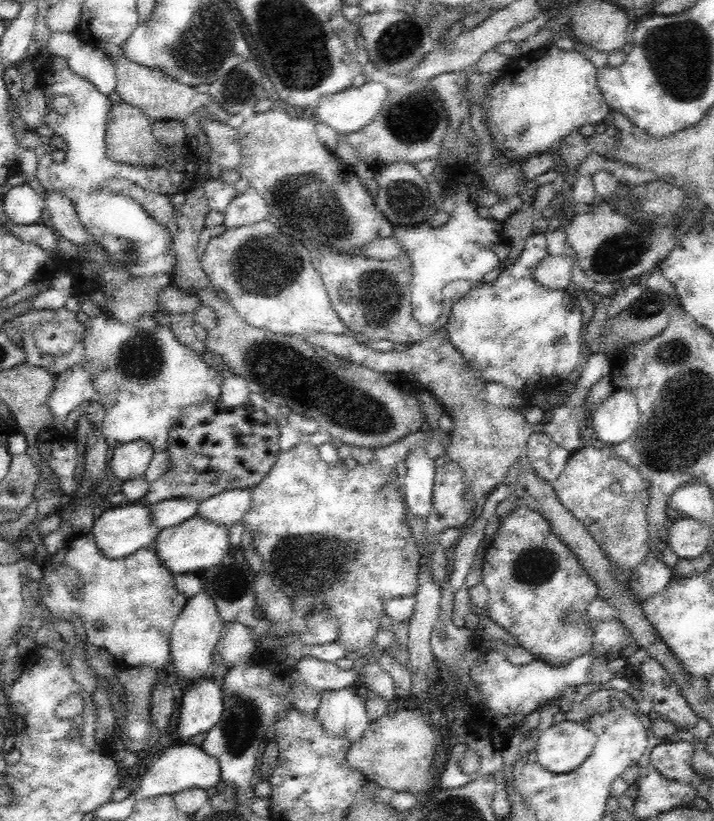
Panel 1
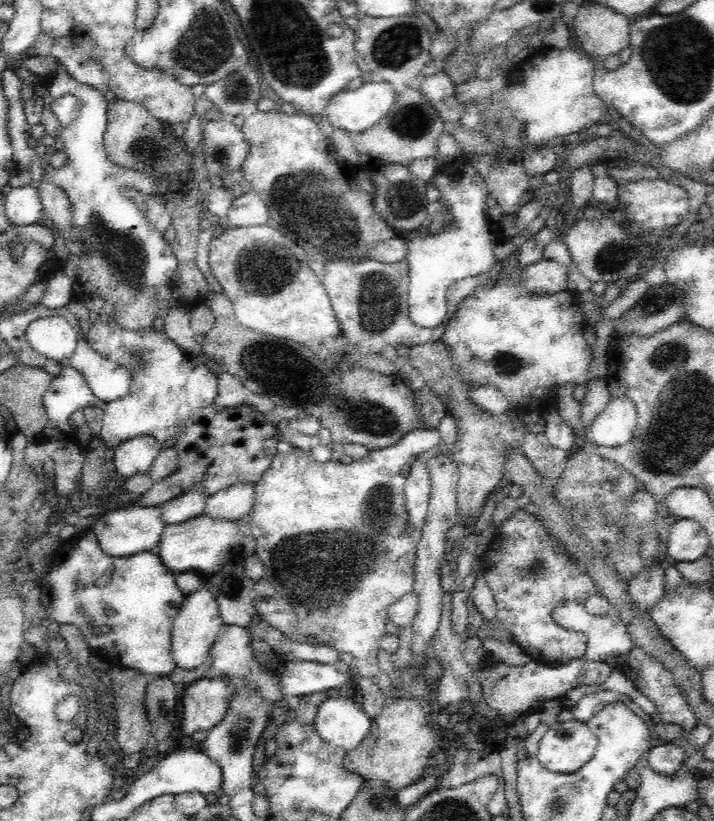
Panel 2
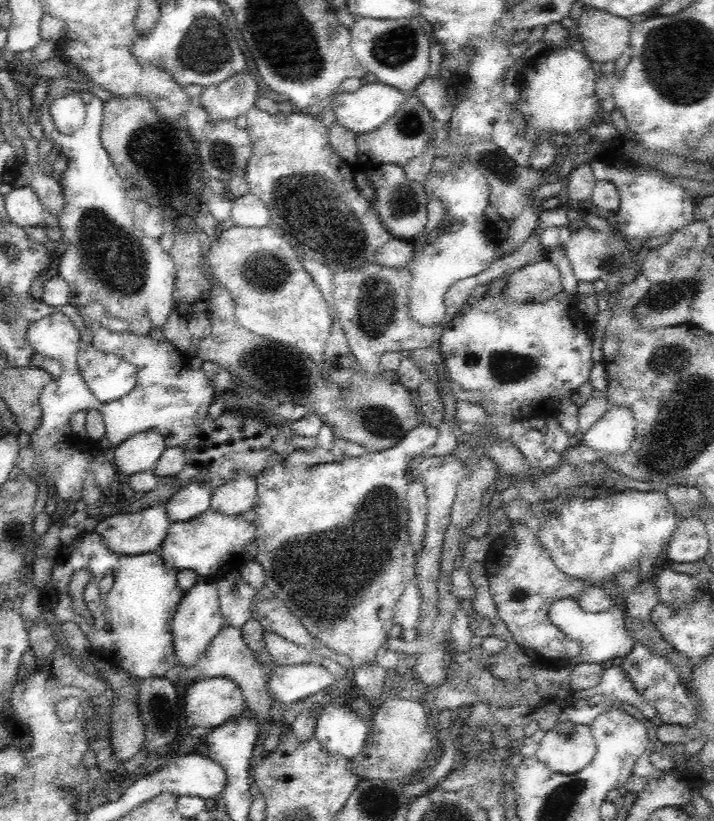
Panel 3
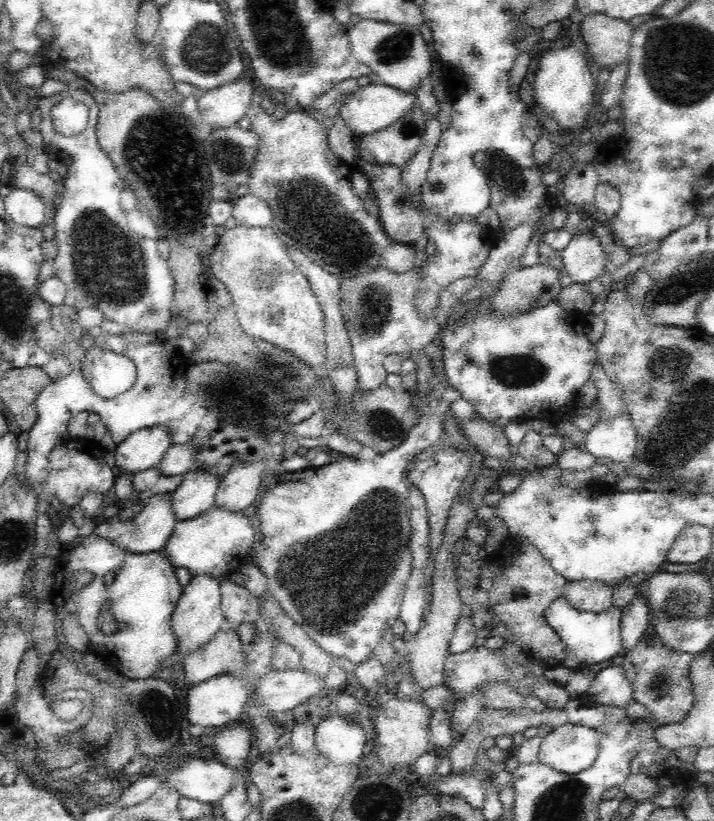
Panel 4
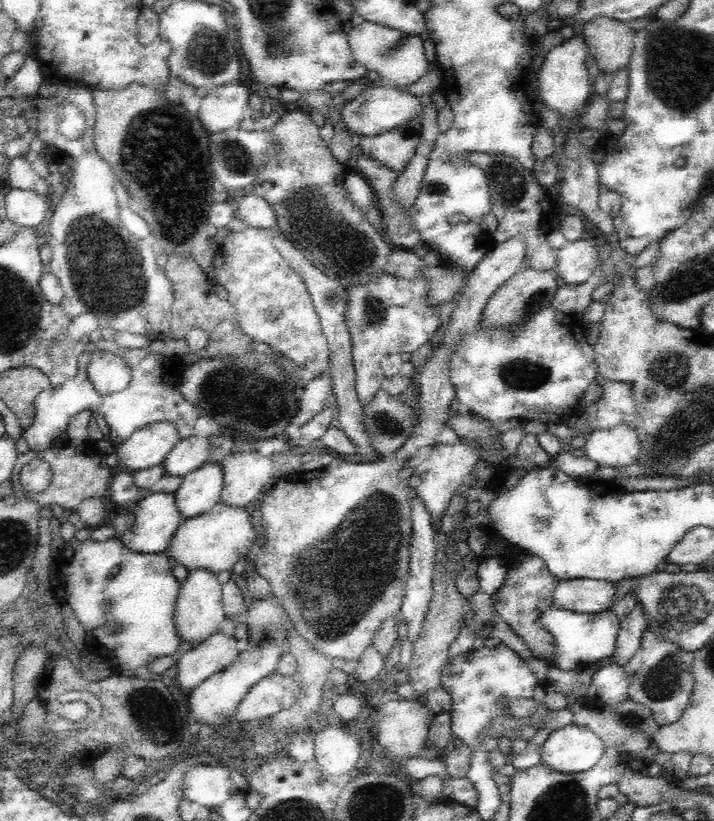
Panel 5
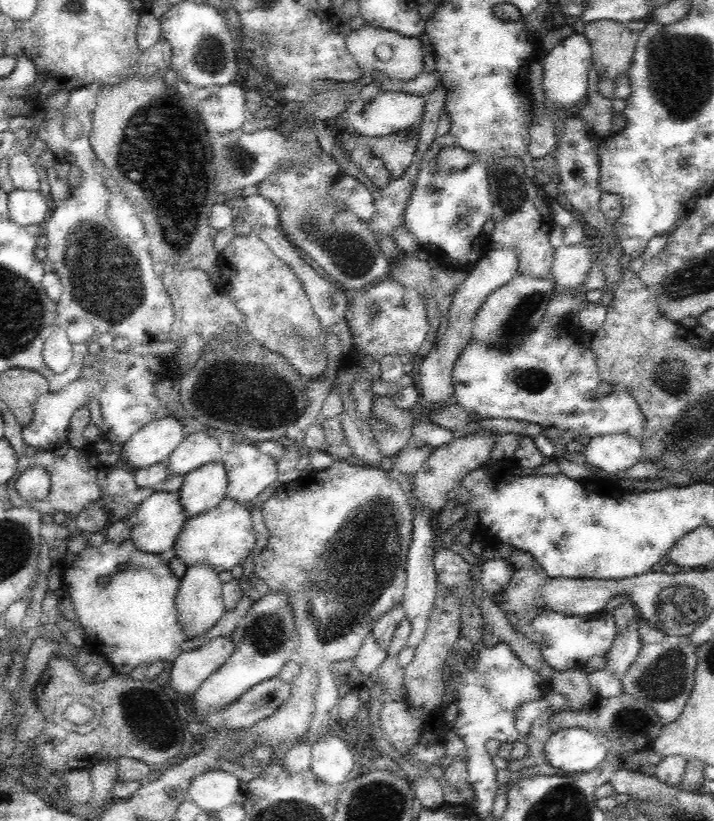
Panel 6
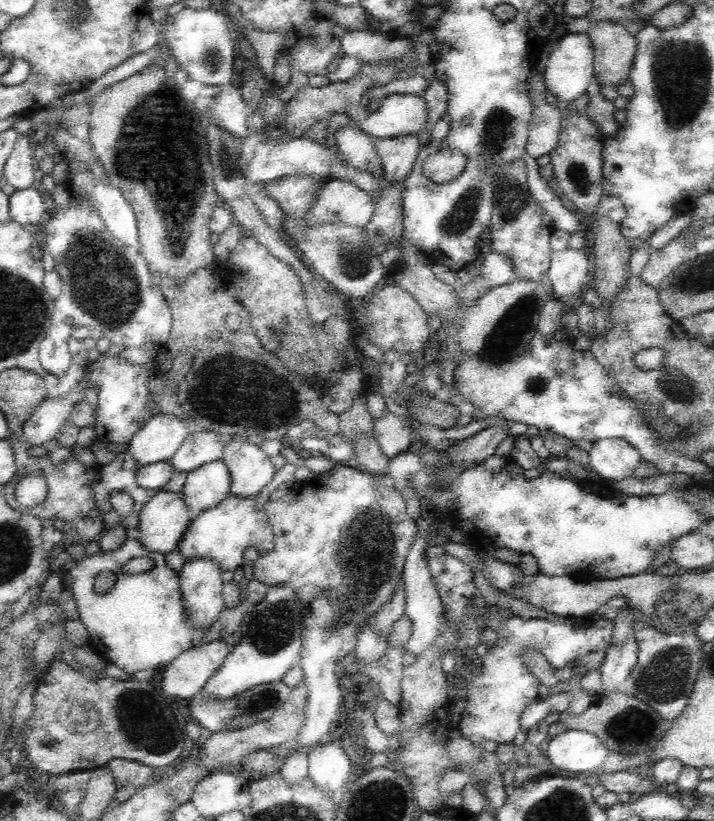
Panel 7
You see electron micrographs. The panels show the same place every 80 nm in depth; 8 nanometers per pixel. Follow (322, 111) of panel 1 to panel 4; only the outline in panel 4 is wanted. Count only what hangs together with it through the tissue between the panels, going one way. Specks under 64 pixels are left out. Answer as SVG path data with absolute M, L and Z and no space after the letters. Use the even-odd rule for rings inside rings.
M370 83L368 86L358 87L354 92L348 94L339 106L338 112L344 122L353 130L355 136L359 137L388 127L404 112L413 108L414 101L414 94L384 84Z

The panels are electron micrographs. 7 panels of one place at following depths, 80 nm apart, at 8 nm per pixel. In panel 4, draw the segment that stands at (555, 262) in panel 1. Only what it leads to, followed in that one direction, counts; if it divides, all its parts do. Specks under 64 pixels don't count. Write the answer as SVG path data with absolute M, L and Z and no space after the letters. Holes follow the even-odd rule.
M538 264L526 267L516 268L510 271L501 280L498 291L491 299L493 309L499 314L514 314L514 312L522 312L526 308L534 308L547 305L550 301L554 301L562 290L560 285L559 268L553 264Z

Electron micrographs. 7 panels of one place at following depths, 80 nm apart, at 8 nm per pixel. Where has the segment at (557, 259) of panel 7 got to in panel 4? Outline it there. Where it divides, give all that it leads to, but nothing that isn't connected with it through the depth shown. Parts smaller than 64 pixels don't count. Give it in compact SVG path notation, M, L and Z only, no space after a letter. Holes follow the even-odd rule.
M594 232L575 234L559 252L559 262L574 283L588 285L612 266Z

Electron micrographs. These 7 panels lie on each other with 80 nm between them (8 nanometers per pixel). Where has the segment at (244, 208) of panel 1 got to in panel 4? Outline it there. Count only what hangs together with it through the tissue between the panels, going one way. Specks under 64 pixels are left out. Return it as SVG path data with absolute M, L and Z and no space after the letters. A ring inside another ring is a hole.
M250 192L247 195L243 195L237 200L234 200L232 210L231 218L236 219L236 224L238 225L247 227L273 226L273 215L270 207L266 204L266 201L260 200Z

